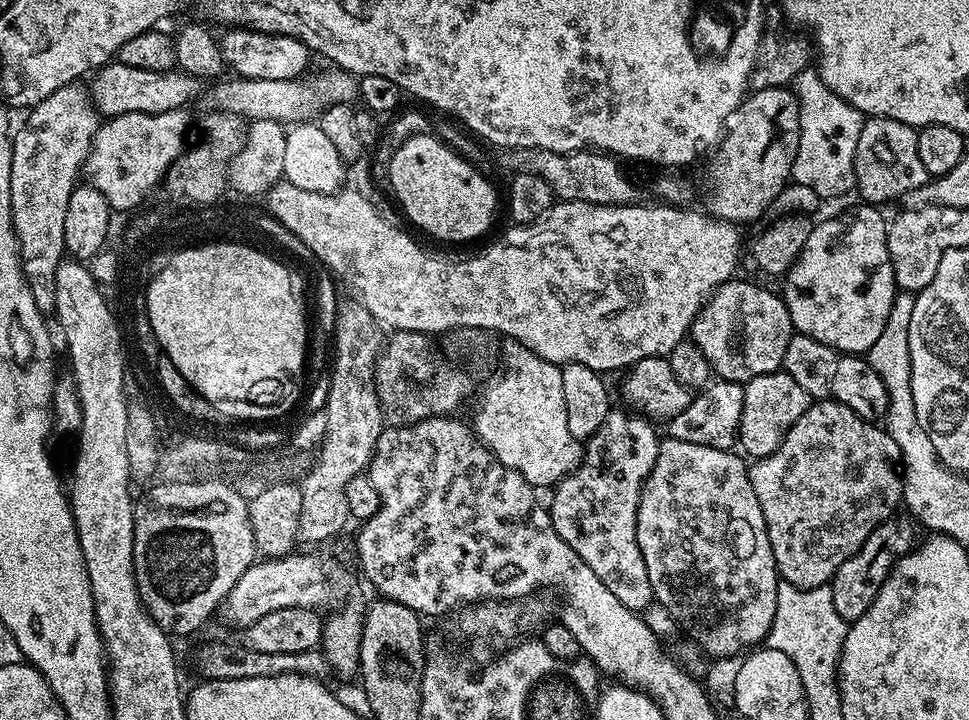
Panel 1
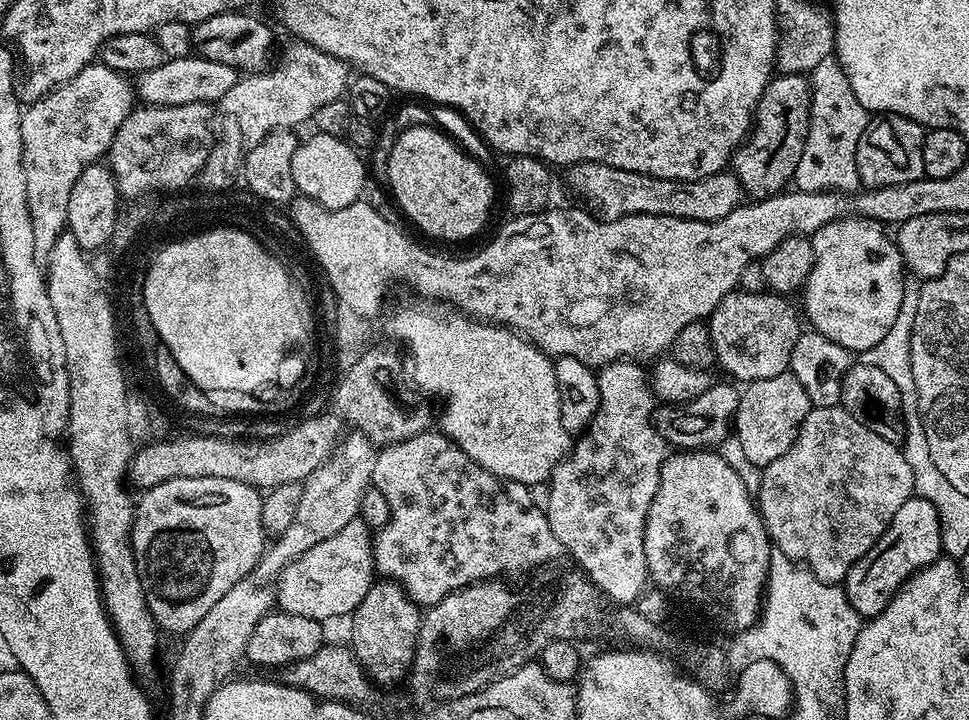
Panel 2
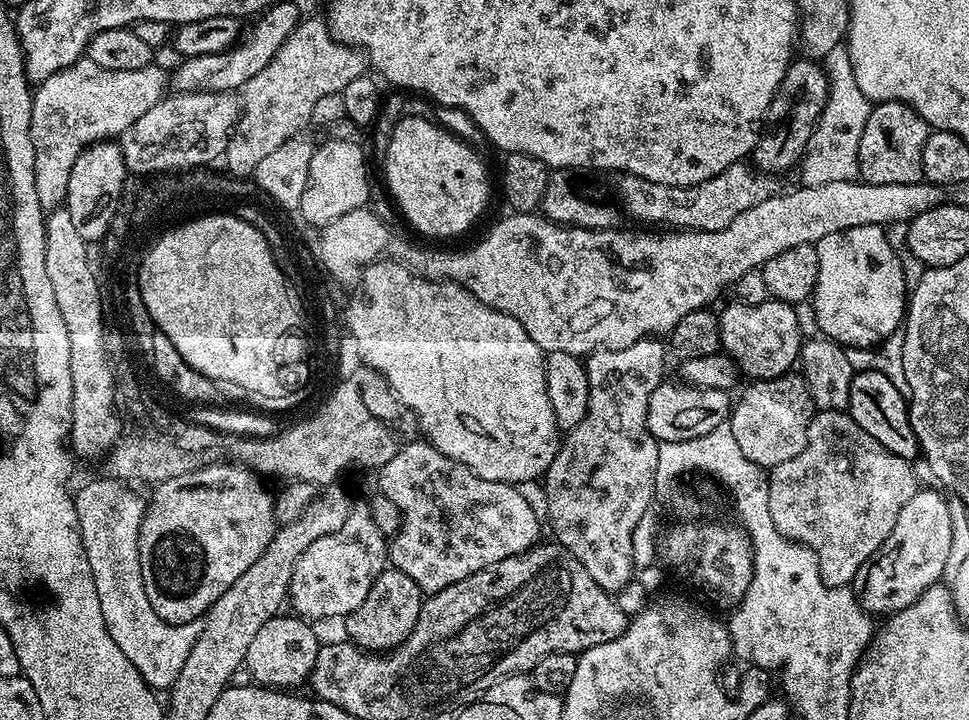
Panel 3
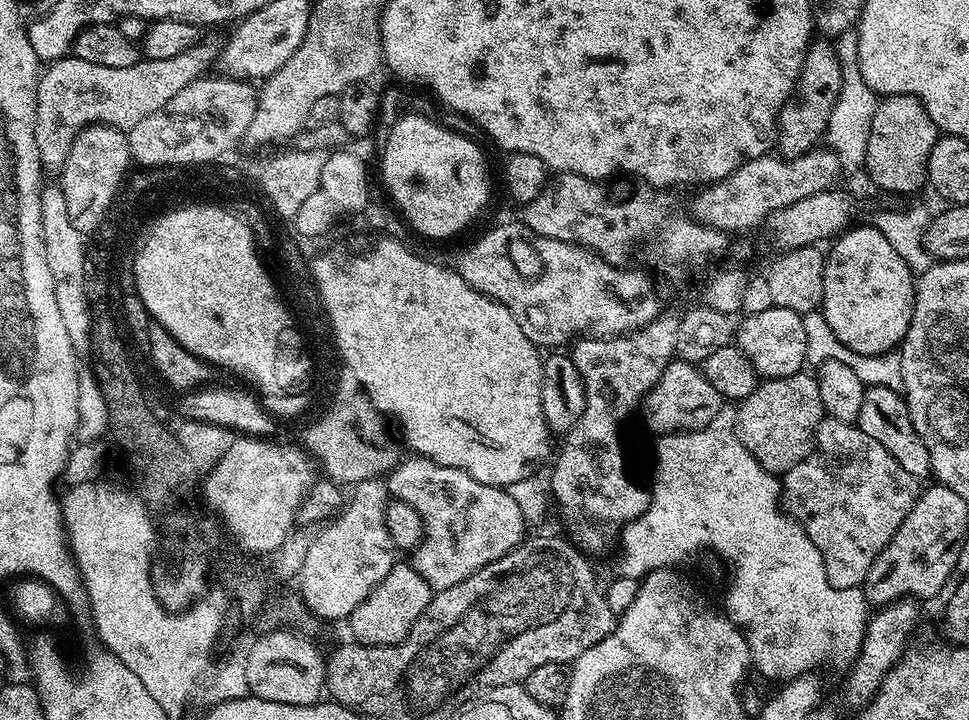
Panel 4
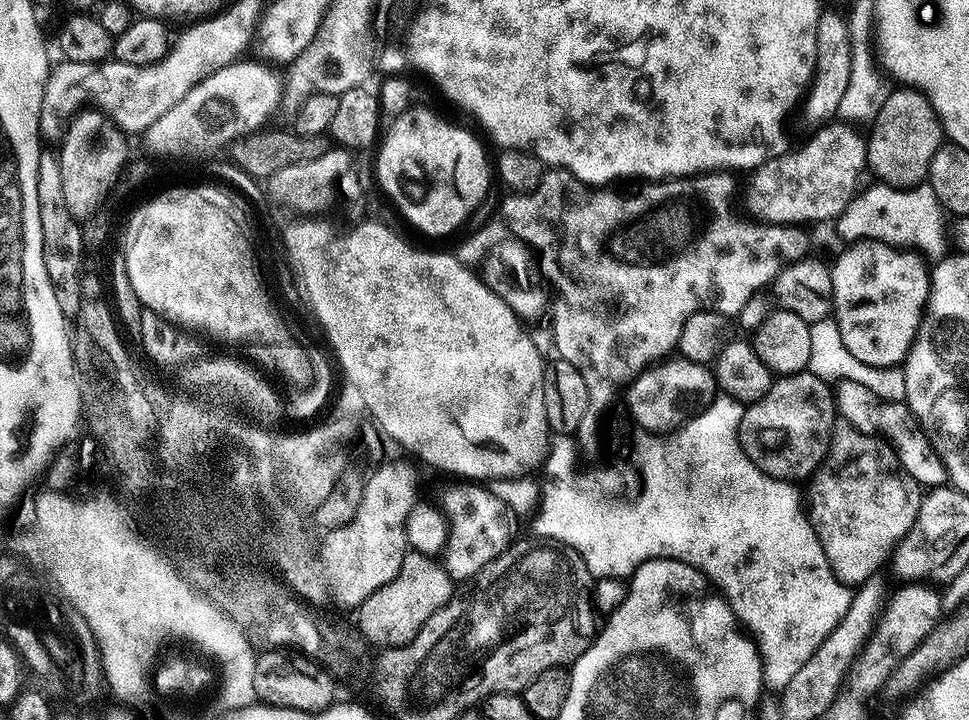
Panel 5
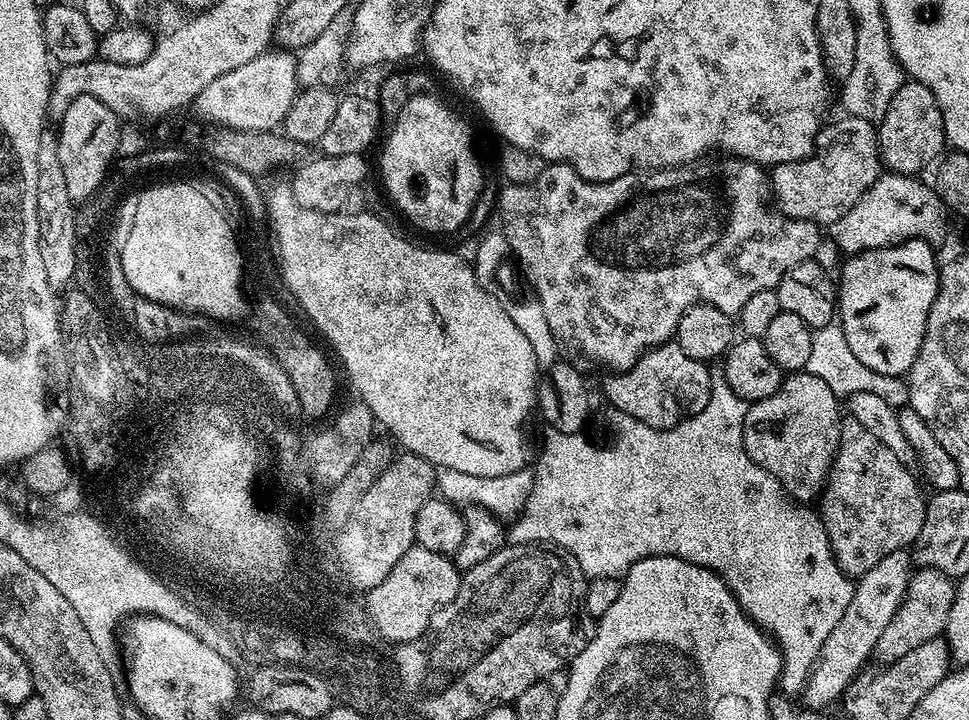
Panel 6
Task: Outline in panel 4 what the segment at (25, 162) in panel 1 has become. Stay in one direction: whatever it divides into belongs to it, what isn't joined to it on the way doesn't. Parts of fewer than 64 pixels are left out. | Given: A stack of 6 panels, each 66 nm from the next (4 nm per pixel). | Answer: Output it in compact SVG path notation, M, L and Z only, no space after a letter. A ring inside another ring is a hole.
M197 43L182 54L174 54L174 58L142 58L129 68L94 66L94 62L82 62L82 58L71 54L51 61L36 83L34 142L38 142L41 165L47 171L49 168L52 174L59 173L74 138L89 124L110 124L113 128L127 130L142 122L142 118L165 108L178 90L201 79L213 67L217 49L204 43Z

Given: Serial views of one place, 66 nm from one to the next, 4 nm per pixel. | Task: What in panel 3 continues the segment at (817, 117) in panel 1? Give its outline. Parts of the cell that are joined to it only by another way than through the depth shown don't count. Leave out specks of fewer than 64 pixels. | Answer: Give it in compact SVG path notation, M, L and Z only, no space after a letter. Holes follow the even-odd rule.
M847 43L834 46L824 56L822 67L828 79L828 97L798 165L799 183L803 186L826 186L826 182L850 182L859 177L858 142L862 142L862 130L866 130L866 118L873 109L858 86L858 78L854 78Z

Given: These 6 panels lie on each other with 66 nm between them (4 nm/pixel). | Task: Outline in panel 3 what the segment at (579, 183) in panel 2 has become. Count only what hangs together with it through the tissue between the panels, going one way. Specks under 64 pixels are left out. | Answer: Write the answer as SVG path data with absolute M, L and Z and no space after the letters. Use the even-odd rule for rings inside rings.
M747 163L731 164L722 174L694 186L666 186L638 178L629 172L617 175L616 188L620 191L620 204L636 220L645 220L648 226L667 226L672 230L690 232L713 232L726 230L738 214L766 202L766 198L777 195L778 187L767 172L747 168Z

